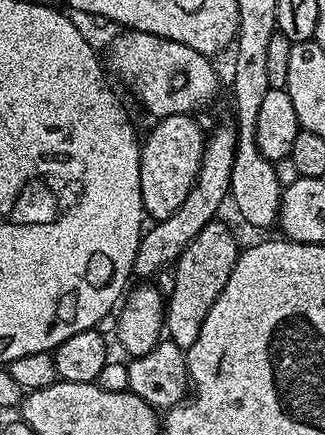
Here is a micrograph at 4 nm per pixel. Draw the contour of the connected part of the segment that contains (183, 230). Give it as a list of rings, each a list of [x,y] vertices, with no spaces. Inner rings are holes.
[[[231,124],[220,125],[213,133],[207,134],[204,142],[204,154],[196,182],[192,185],[190,195],[182,199],[182,207],[174,211],[165,221],[157,221],[141,236],[138,255],[134,259],[133,274],[140,279],[152,279],[160,269],[175,266],[182,251],[186,251],[188,244],[206,227],[206,223],[217,220],[220,208],[230,197],[230,175],[234,167],[236,154],[236,131]]]

